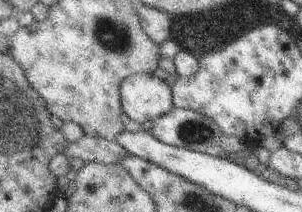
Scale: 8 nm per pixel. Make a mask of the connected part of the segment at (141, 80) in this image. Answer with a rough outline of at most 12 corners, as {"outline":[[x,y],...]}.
{"outline":[[126,77],[119,93],[124,117],[141,125],[174,108],[171,81]]}

